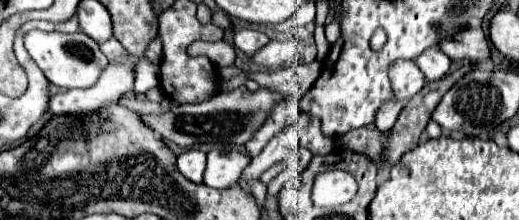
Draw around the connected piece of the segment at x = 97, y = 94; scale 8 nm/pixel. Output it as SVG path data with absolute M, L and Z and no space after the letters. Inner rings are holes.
M123 60L109 64L91 88L51 94L49 110L53 114L87 114L105 108L109 102L115 102L119 96L133 90L135 62L137 60Z

